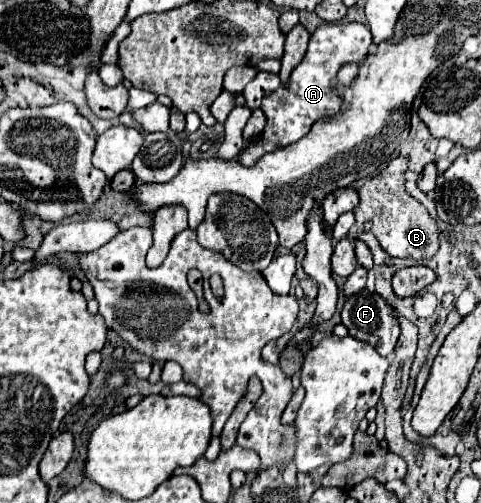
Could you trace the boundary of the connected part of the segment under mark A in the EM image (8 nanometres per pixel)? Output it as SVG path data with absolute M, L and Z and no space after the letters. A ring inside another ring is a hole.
M343 22L343 24L321 24L313 32L309 40L306 54L293 68L289 84L279 86L275 92L263 96L261 110L267 118L265 128L261 132L261 138L257 142L249 142L239 152L239 162L243 166L253 166L261 156L267 152L275 152L277 148L287 146L289 142L299 140L317 120L325 116L337 114L341 110L343 100L340 97L340 90L337 89L337 68L349 62L363 62L371 46L371 32L361 22Z

